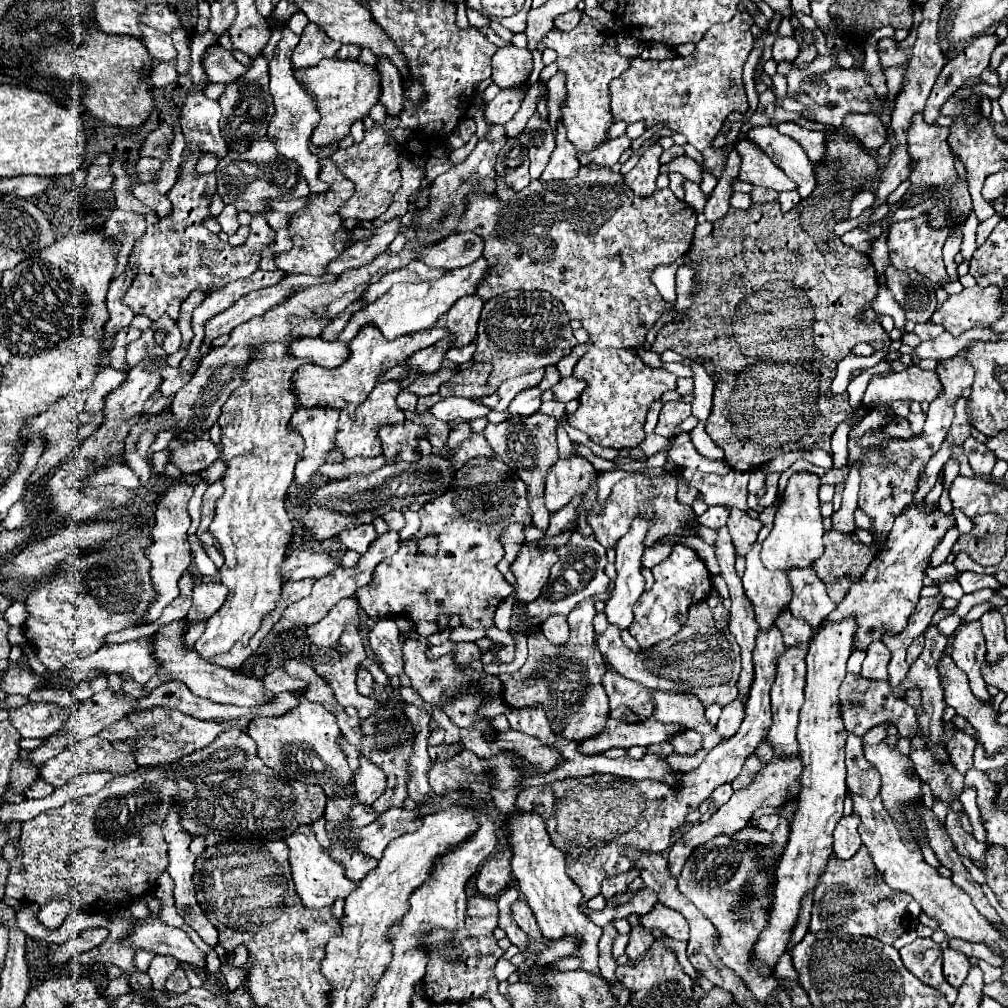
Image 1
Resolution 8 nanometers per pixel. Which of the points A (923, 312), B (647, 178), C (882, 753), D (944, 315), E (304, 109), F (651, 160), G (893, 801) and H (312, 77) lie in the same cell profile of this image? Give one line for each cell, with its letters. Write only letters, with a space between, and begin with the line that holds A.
A
B F
C G
D
E
H

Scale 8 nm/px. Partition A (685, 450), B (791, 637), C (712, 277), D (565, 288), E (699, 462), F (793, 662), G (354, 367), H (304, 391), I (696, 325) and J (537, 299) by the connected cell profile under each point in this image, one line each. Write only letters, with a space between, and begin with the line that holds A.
A E
B
C I
D
F
G H
J

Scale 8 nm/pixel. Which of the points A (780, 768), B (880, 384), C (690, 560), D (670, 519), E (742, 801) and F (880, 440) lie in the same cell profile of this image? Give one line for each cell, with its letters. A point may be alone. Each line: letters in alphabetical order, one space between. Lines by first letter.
A E
B
C
D
F

